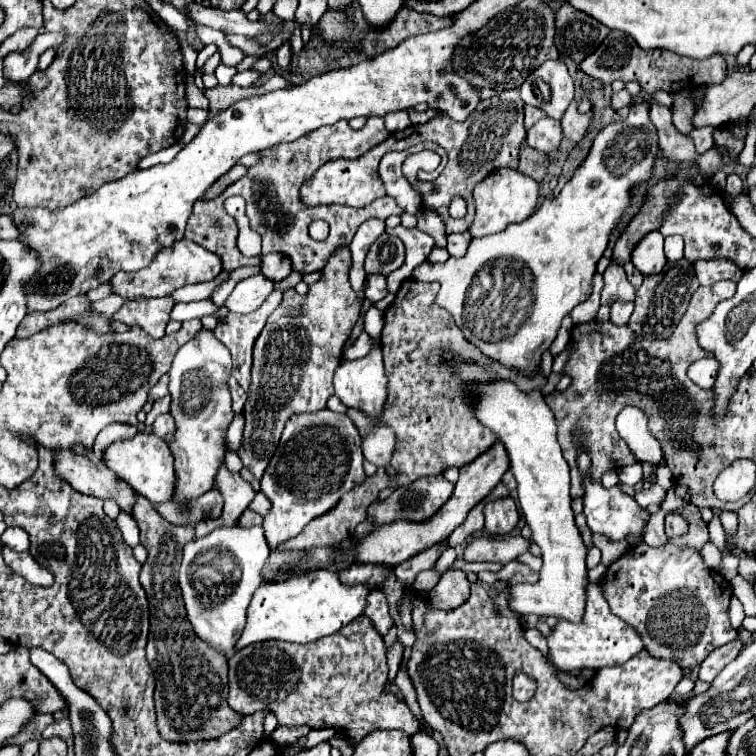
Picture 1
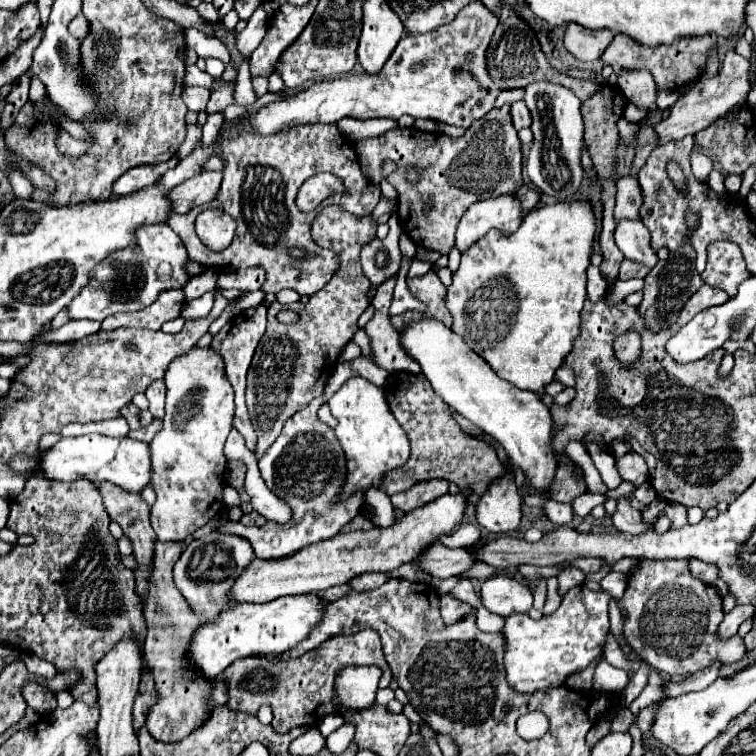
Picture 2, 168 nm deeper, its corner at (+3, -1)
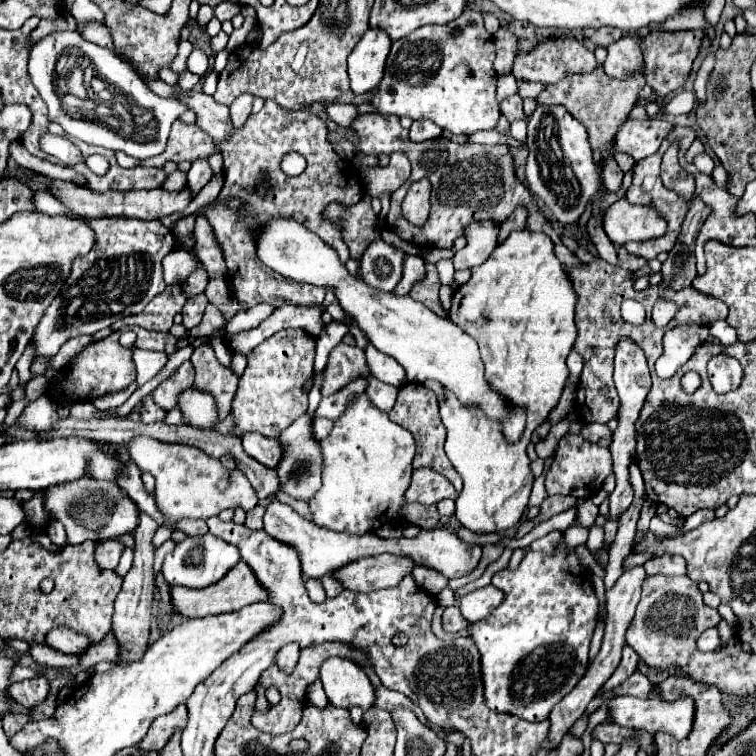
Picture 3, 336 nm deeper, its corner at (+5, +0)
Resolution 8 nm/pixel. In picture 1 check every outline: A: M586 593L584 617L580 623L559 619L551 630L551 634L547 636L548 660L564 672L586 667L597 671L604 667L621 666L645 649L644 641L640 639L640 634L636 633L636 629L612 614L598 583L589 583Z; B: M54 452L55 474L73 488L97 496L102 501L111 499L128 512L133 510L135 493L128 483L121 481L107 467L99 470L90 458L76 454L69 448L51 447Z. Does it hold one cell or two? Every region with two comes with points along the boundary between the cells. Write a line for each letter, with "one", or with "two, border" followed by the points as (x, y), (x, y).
A: one
B: one

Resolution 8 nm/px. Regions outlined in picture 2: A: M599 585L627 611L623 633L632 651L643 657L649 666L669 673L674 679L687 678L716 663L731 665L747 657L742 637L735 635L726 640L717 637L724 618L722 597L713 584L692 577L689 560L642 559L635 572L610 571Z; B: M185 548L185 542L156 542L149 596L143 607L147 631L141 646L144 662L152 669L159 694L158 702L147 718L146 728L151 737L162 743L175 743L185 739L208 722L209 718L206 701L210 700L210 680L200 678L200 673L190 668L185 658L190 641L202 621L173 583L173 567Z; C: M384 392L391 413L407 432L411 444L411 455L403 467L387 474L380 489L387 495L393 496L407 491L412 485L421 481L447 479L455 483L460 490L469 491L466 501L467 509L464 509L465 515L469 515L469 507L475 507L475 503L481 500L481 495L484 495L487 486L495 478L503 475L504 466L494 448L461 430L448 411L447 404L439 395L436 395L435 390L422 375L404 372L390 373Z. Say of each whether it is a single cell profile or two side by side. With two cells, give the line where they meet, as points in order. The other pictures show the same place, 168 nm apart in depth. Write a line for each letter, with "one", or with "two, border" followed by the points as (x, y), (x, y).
A: two, border (629, 574), (625, 582), (624, 592), (618, 601)
B: one
C: one

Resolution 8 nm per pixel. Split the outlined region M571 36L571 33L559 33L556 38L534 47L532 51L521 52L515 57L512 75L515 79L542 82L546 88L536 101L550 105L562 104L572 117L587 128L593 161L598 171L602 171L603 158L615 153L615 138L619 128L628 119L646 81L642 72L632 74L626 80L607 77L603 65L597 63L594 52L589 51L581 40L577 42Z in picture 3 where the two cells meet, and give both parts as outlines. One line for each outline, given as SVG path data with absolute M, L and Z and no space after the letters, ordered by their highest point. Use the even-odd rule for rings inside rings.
M559 33L556 38L534 47L532 51L518 54L513 66L513 77L548 85L562 81L568 74L582 75L595 71L598 63L594 52L589 51L581 40L577 42L571 36L573 36L571 33Z
M598 64L597 69L590 74L568 74L560 82L549 83L543 93L537 96L536 101L550 103L550 105L562 104L569 110L572 117L577 118L587 128L593 161L595 161L598 171L602 171L603 158L615 153L615 138L619 128L628 119L645 83L642 72L632 74L626 80L619 80L607 77L603 65Z

